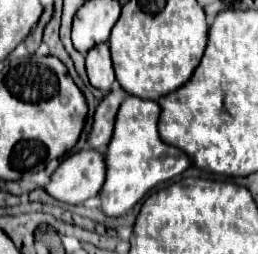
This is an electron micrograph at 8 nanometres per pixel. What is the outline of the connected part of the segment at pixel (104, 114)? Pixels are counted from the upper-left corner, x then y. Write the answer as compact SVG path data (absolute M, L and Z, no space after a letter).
M118 89L118 91L110 91L104 95L102 103L96 107L96 115L94 115L94 125L92 125L92 131L90 131L90 139L88 143L96 149L96 151L102 151L106 153L108 149L108 143L112 139L112 133L114 133L114 121L116 121L116 115L118 115L118 109L124 101L124 91Z

